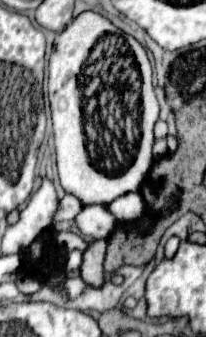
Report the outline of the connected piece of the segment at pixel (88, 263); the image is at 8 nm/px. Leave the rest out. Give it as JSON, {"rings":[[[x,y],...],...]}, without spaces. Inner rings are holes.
{"rings":[[[94,239],[88,243],[86,251],[82,253],[82,265],[80,265],[80,275],[82,279],[92,285],[100,287],[102,285],[102,261],[104,261],[104,251],[106,251],[106,239]]]}

